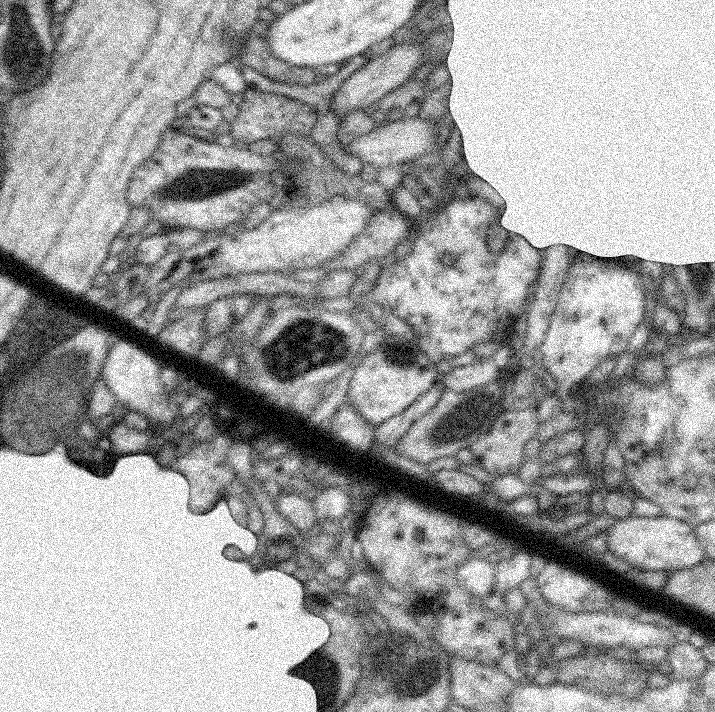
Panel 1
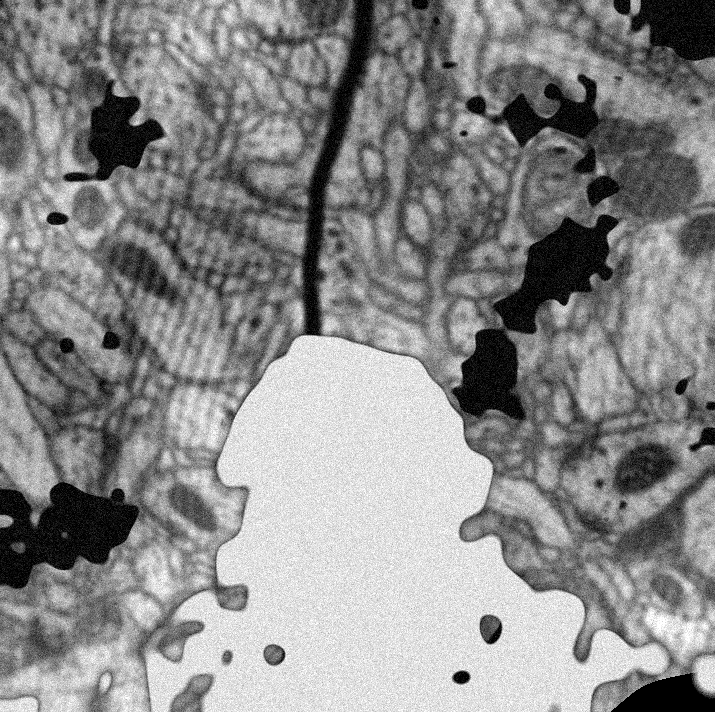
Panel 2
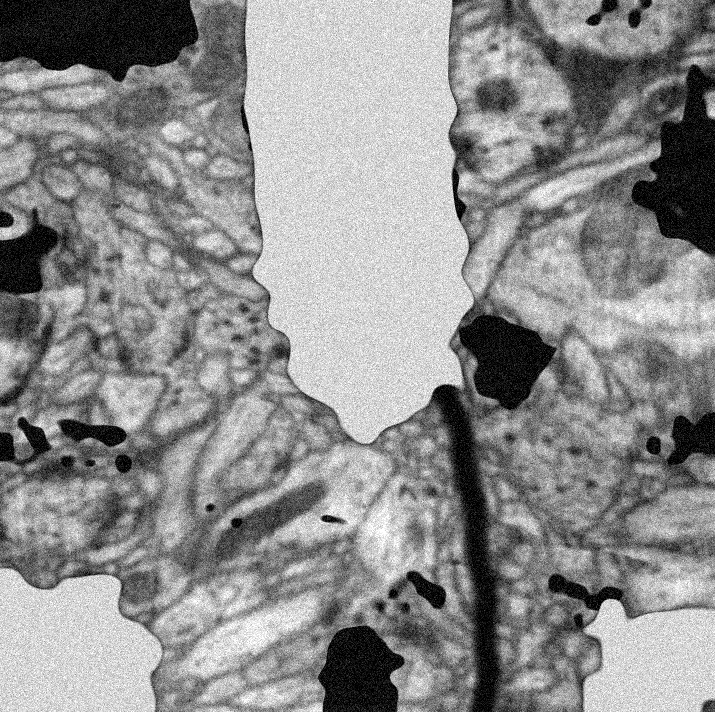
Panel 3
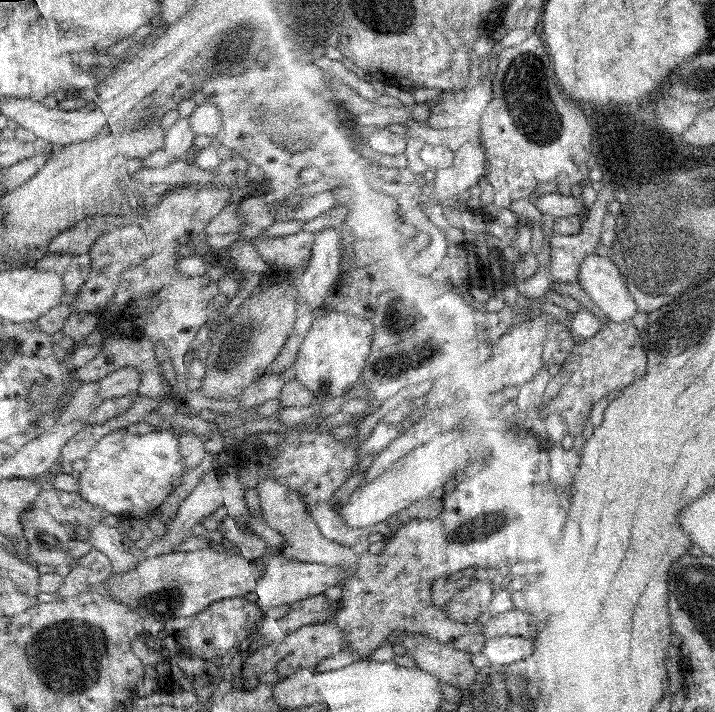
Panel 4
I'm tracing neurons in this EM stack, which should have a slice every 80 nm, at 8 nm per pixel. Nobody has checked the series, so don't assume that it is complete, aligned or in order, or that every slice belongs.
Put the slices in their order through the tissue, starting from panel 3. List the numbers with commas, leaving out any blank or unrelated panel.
3, 2, 4, 1

